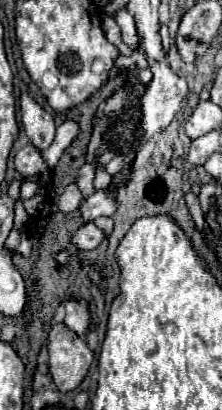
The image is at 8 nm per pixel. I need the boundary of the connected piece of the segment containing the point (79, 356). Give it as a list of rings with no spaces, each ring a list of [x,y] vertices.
[[[56,324],[48,336],[48,366],[60,392],[72,392],[84,380],[94,354],[64,324]]]

